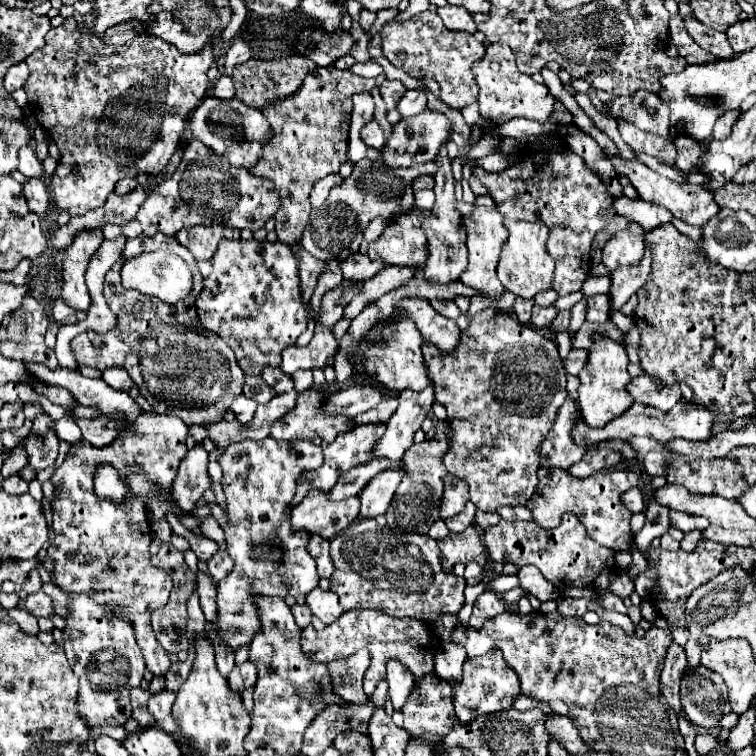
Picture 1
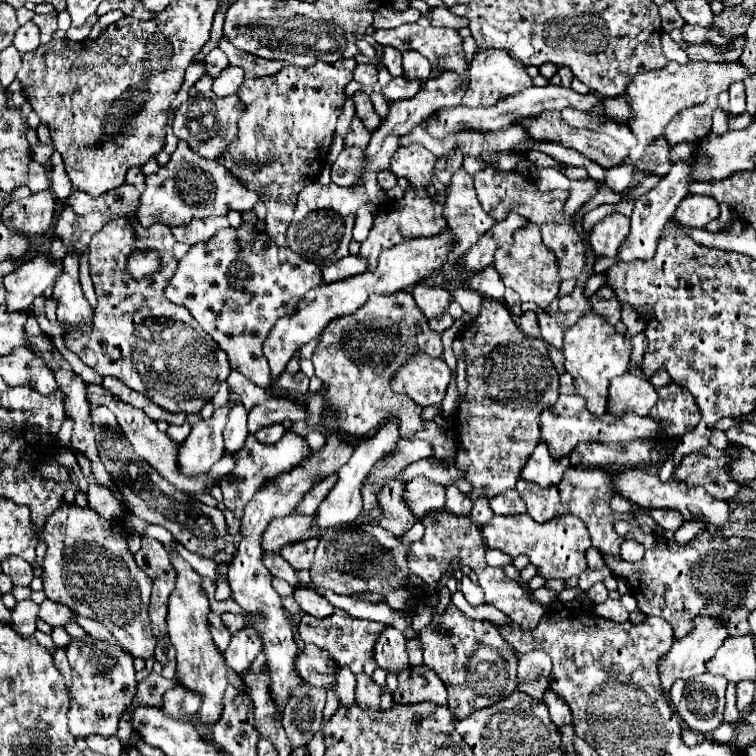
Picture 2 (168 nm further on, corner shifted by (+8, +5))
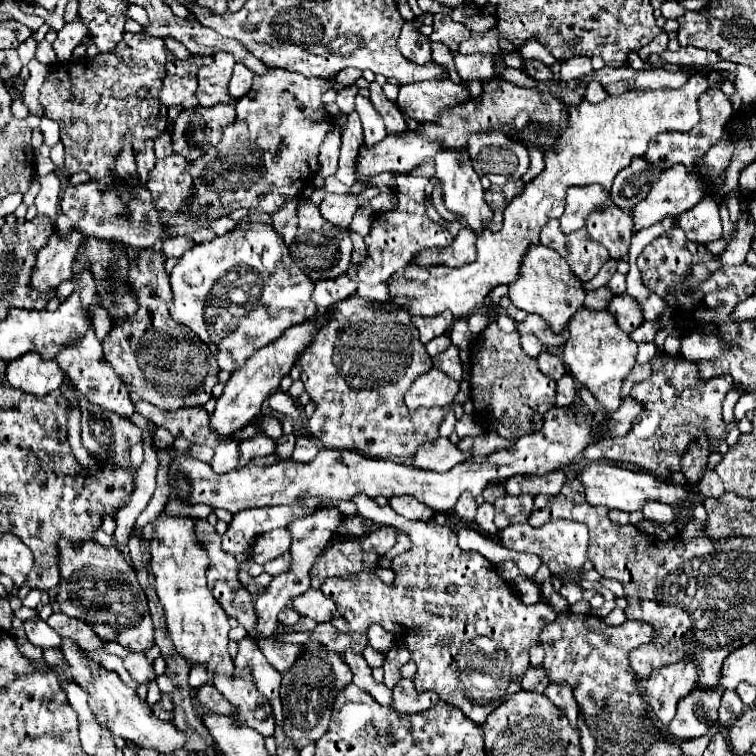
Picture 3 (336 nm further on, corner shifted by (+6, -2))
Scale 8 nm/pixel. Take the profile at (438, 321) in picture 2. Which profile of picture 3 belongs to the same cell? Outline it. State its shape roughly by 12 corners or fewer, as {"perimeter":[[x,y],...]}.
{"perimeter":[[450,336],[434,338],[426,352],[434,358],[450,346]]}

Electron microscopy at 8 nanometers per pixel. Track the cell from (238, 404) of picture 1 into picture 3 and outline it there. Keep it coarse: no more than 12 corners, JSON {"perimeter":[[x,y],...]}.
{"perimeter":[[238,442],[218,444],[210,468],[226,474],[238,468]]}

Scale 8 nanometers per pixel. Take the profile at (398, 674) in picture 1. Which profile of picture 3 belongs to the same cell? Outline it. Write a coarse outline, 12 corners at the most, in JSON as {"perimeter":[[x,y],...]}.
{"perimeter":[[378,624],[368,628],[368,644],[378,652],[394,646],[394,636]]}

